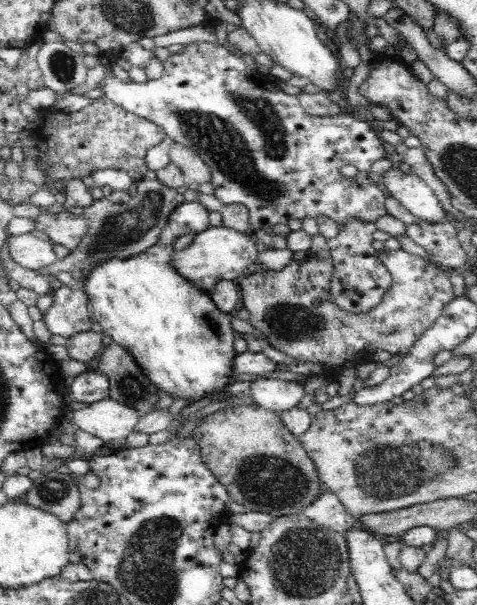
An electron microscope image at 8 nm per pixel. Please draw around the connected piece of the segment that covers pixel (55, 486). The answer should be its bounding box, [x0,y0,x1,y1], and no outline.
[25,472,80,525]

